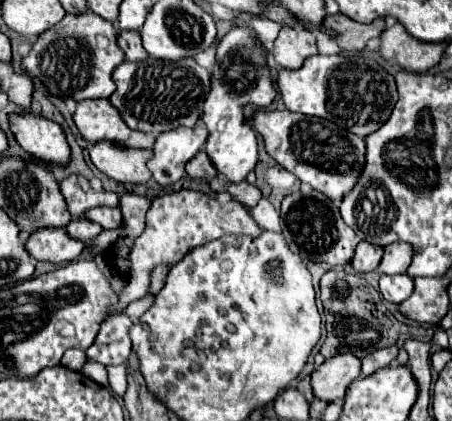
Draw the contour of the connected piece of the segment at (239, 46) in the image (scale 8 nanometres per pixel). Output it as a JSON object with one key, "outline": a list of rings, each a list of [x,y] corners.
{"outline":[[[232,27],[216,47],[216,65],[212,91],[204,103],[202,119],[208,127],[206,153],[216,171],[230,183],[240,183],[254,169],[258,161],[258,141],[252,127],[244,127],[242,105],[252,103],[256,107],[268,107],[276,89],[272,85],[272,71],[266,63],[266,53],[252,29]]]}

